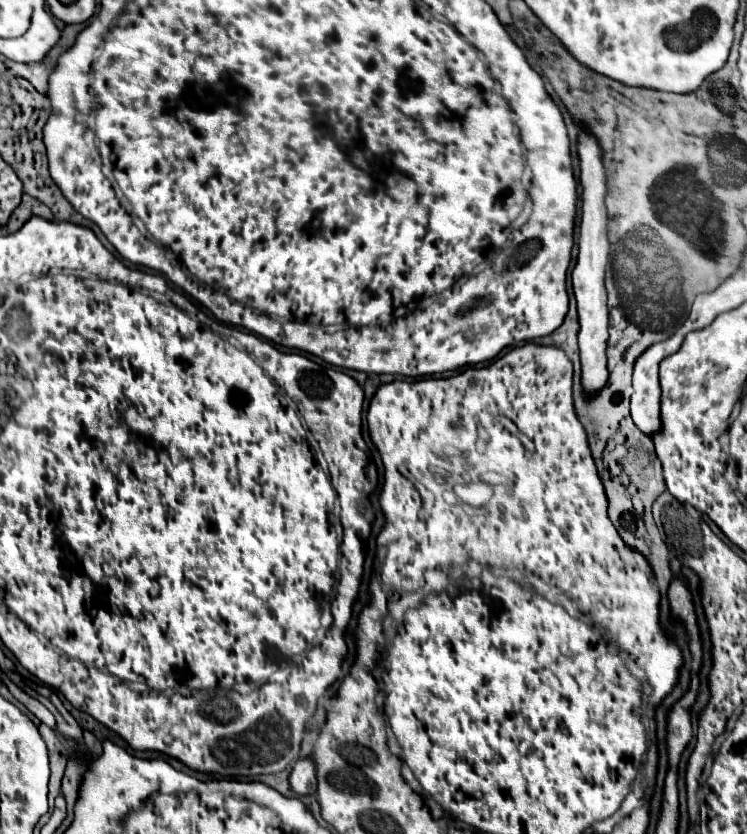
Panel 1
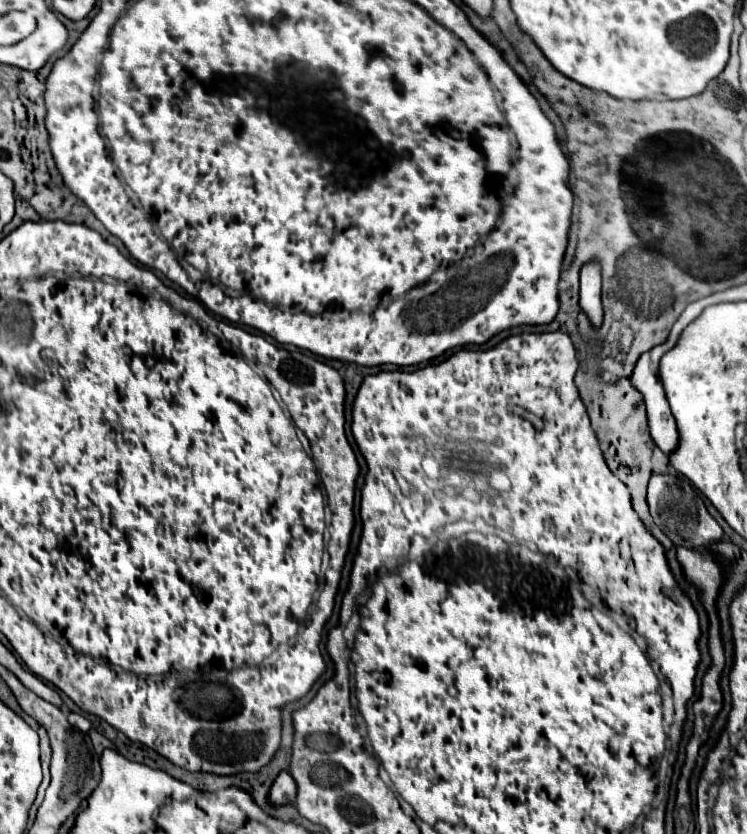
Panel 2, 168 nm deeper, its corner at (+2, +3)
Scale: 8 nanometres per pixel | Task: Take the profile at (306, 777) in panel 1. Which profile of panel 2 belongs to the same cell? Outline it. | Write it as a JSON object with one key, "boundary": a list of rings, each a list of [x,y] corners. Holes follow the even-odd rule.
{"boundary":[[[282,771],[270,787],[268,801],[272,805],[288,805],[294,799],[296,799],[296,783],[294,783],[294,779],[290,779],[290,775],[286,771]]]}

